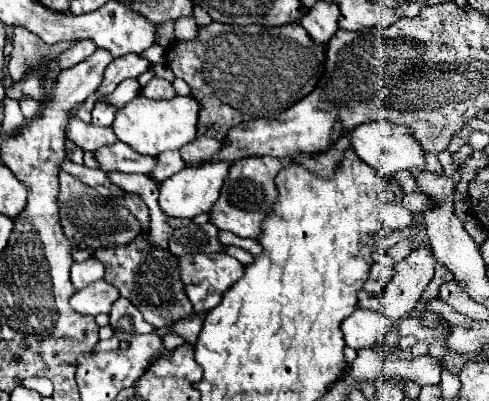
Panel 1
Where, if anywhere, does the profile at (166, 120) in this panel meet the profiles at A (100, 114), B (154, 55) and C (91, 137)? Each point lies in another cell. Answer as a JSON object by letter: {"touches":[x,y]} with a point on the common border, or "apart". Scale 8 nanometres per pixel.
{"A":{"touches":[114,117]},"B":"apart","C":{"touches":[114,133]}}

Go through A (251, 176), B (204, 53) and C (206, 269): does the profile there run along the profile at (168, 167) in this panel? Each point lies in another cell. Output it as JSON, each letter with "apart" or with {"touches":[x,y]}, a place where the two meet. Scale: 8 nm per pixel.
{"A":"apart","B":{"touches":[182,158]},"C":"apart"}

